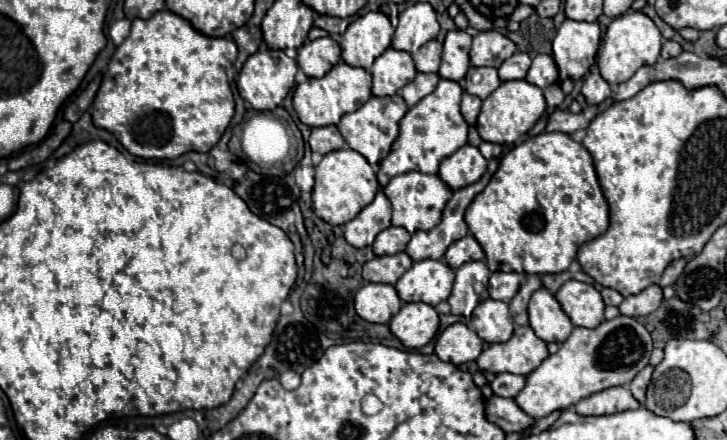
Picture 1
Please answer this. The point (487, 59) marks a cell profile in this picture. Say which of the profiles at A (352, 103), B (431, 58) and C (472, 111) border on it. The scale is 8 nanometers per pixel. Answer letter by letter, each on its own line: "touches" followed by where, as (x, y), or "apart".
A: apart
B: apart
C: apart

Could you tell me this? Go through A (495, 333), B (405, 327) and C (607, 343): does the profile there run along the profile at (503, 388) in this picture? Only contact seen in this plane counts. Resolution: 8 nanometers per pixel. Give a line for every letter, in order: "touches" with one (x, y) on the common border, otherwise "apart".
A: apart
B: apart
C: touches (522, 388)

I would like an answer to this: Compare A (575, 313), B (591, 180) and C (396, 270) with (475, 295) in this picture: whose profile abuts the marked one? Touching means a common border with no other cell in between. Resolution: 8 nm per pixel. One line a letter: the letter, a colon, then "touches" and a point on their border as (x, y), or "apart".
A: apart
B: touches (487, 265)
C: apart

